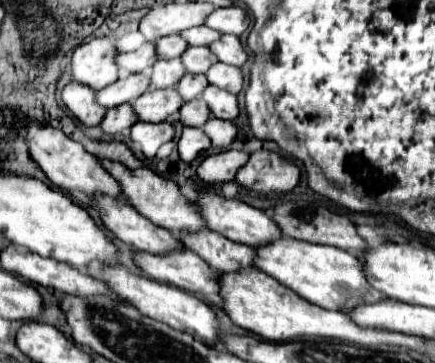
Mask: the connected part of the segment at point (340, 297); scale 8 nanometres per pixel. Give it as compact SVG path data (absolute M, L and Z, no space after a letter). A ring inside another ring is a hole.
M278 238L270 244L258 246L258 270L276 278L282 286L294 290L300 298L306 298L312 304L318 304L326 310L336 308L354 308L358 304L376 302L382 298L378 290L374 290L366 278L362 262L334 246L310 244L296 238Z

